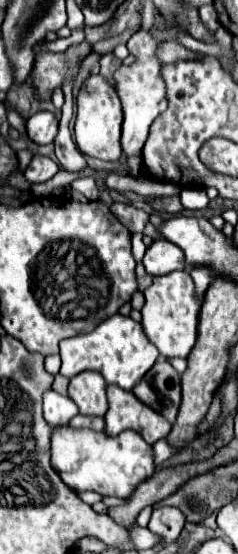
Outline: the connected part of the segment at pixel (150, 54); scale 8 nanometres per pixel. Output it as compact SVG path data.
M138 30L132 34L128 40L128 50L130 54L136 56L136 62L132 66L120 66L114 74L116 80L116 90L122 100L124 108L124 124L122 124L122 154L128 162L132 156L140 156L140 150L144 148L144 142L148 138L150 126L156 120L158 114L166 110L166 86L164 80L160 78L160 62L154 58L154 52L158 48L158 40L150 36L146 30Z

